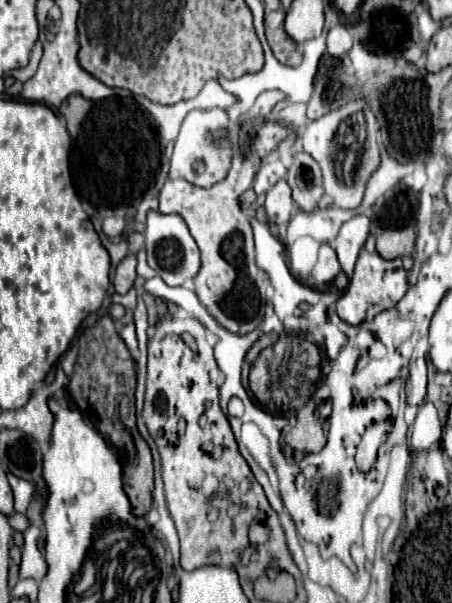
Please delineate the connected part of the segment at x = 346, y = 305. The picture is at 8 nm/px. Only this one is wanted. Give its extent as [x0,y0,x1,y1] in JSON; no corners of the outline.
[337,249,407,325]

